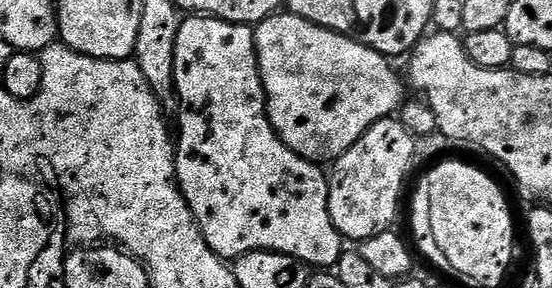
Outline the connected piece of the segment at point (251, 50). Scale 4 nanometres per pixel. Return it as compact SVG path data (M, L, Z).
M187 17L180 22L179 32L177 33L177 49L175 50L175 93L177 96L177 116L179 115L179 131L177 127L177 142L175 143L175 181L179 188L179 192L185 197L185 201L189 205L189 209L193 213L195 223L199 227L199 232L205 237L205 241L209 245L209 249L214 255L219 256L224 261L234 261L242 257L250 251L276 251L282 255L292 255L295 259L300 259L305 264L315 269L331 269L339 262L345 250L345 240L339 234L338 229L333 225L333 221L329 217L329 179L325 174L322 166L310 163L307 159L303 159L297 153L293 153L280 141L279 135L273 129L273 125L267 119L267 94L263 88L261 81L261 73L259 72L259 62L257 61L257 53L255 52L255 32L248 24L230 23L224 19L213 19L210 17Z

